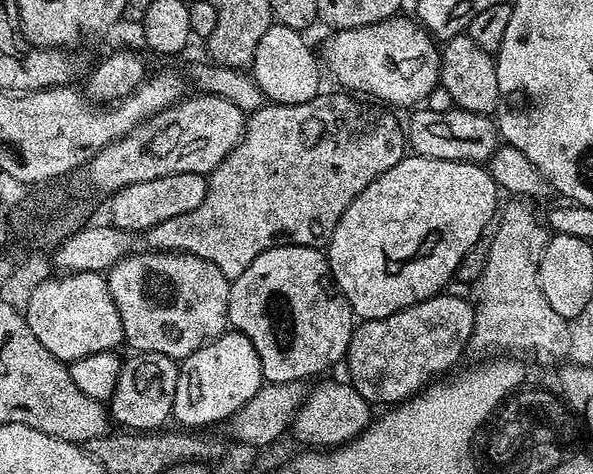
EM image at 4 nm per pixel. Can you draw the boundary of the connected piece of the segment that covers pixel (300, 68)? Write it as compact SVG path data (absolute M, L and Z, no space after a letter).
M272 24L268 32L264 32L260 44L256 44L252 77L267 103L304 104L323 89L320 58L315 47L313 50L306 43L306 37L303 31Z

